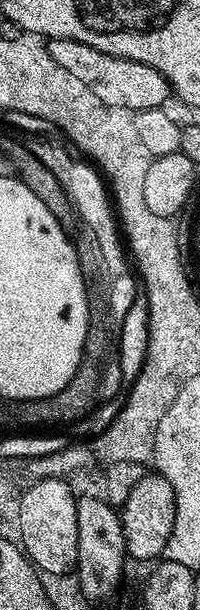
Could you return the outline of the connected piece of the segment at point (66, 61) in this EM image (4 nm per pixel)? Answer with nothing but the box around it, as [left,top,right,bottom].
[47,37,172,114]

